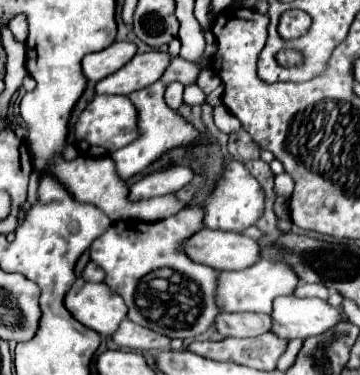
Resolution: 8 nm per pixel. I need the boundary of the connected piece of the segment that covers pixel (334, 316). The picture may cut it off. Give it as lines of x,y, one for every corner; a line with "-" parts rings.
278,296
274,300
274,308
272,308
272,332
274,334
286,334
290,338
284,340
292,340
292,338
306,338
306,336
316,336
326,332
326,328
332,328
342,314
332,308
328,302
320,300
320,298
296,298
296,296

